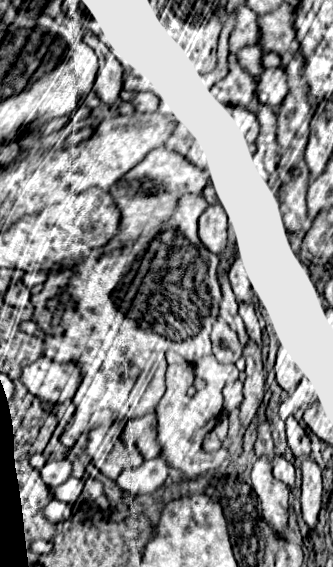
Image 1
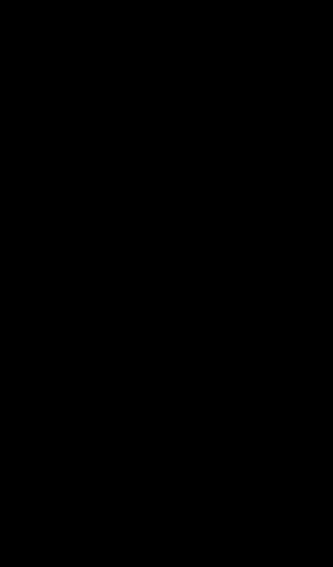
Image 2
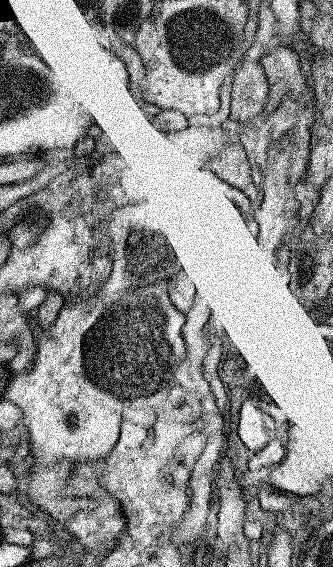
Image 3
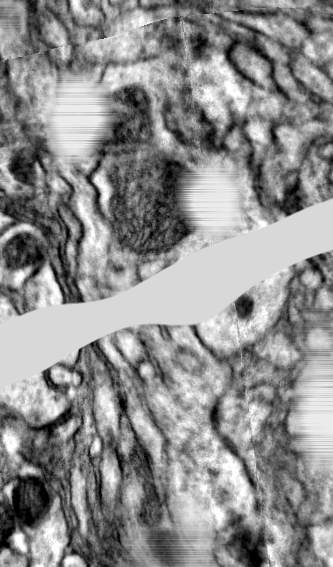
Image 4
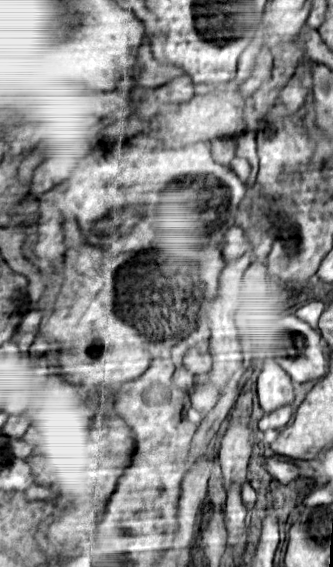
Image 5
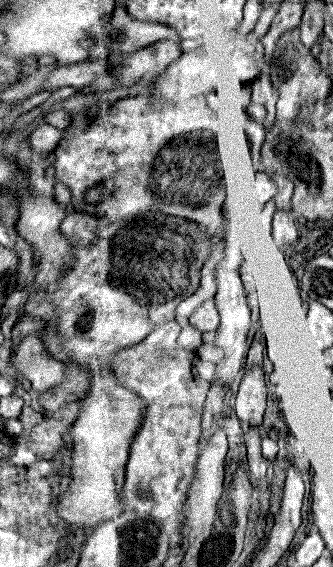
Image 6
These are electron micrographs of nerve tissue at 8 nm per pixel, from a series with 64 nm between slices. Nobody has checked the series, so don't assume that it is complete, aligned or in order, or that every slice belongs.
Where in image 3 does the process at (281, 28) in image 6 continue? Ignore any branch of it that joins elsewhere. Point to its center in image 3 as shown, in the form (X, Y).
(258, 140)

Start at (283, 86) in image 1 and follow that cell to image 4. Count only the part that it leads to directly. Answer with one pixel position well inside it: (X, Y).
(53, 36)

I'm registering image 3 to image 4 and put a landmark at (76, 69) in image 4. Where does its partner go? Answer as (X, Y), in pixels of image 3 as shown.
(242, 158)

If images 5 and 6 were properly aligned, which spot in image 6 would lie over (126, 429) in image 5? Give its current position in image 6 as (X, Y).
(131, 397)

